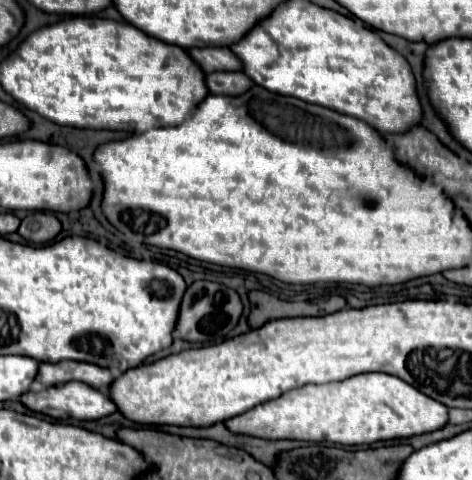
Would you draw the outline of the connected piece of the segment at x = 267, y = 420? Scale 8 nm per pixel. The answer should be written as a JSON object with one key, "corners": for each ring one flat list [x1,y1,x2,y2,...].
{"corners":[[356,374,342,382,306,384,294,388,270,402,254,406,246,414,226,420,234,434,248,434,268,440,306,440,332,442,342,446,374,444,380,440,408,438,446,426,448,408,426,394,420,394,404,380,382,374]]}

